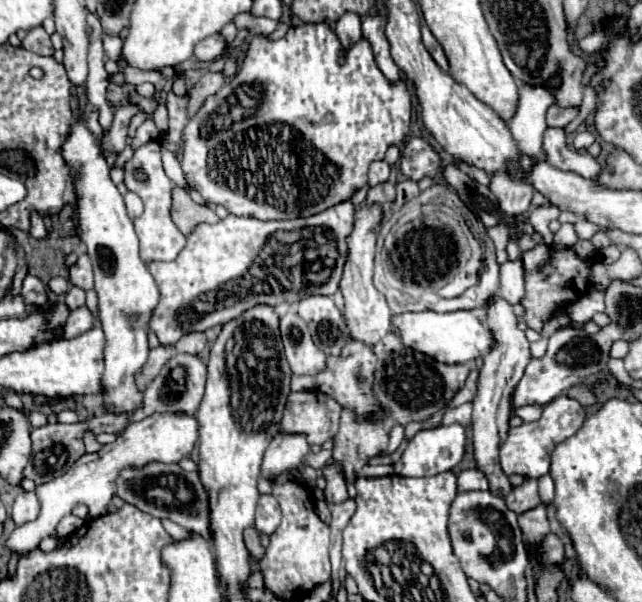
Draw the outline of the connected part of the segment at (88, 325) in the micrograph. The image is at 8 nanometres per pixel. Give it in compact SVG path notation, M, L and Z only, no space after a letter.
M78 307L72 311L72 315L68 317L66 321L66 329L64 329L64 339L70 339L70 337L78 337L86 331L90 331L92 327L96 325L96 319L94 315L86 309L86 307Z

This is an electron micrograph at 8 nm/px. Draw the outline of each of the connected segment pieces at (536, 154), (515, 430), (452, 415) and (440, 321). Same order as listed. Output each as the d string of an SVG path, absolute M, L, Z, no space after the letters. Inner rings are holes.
M554 79L550 87L520 85L518 109L508 125L514 139L520 145L520 151L534 159L542 159L542 133L548 127L544 115L546 109L554 105L552 97L554 87L558 87L558 79Z
M566 395L556 397L542 409L542 417L534 423L524 423L520 427L512 427L506 441L500 447L500 465L506 475L518 473L522 477L542 477L550 471L550 457L558 443L572 437L584 423L586 413L582 405L574 399L568 399Z
M467 402L456 408L450 409L445 413L442 422L437 425L437 427L453 423L460 423L465 427L470 427L472 425L472 410L473 402Z
M470 311L402 313L392 315L392 325L408 349L418 349L440 363L466 363L478 355L486 355L492 347L492 335L488 327Z

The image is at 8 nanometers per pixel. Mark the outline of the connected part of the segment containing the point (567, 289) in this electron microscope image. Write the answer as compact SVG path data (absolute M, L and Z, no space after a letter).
M540 233L532 235L534 247L524 251L522 263L524 263L524 281L526 281L526 295L522 297L524 307L524 321L534 331L542 331L542 327L554 319L558 313L566 311L574 301L584 297L590 289L588 275L594 265L594 259L582 259L576 255L574 249L560 249L560 247L548 247L544 243L544 237Z

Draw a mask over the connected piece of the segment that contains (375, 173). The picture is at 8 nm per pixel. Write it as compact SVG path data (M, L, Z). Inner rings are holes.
M382 159L382 161L374 161L370 165L370 171L368 171L368 185L376 185L376 183L382 183L386 181L390 175L390 165Z

